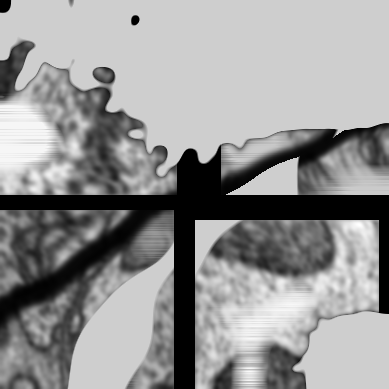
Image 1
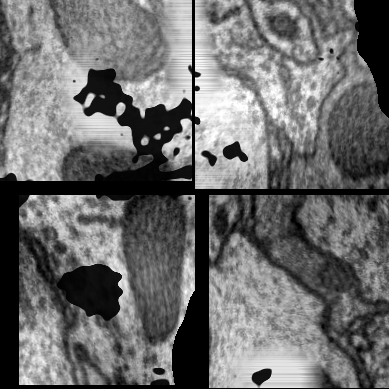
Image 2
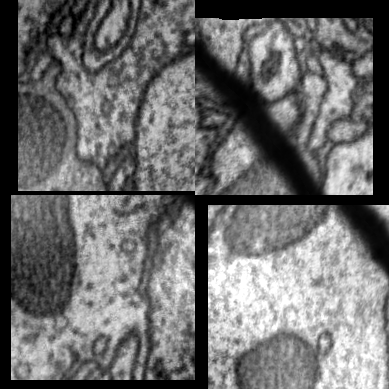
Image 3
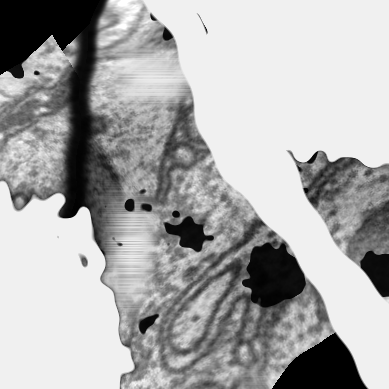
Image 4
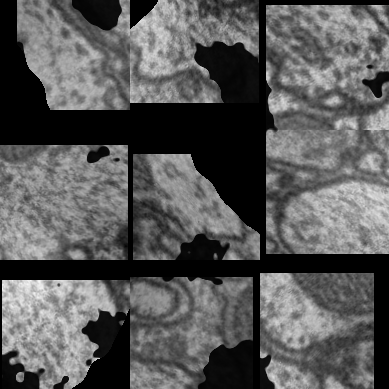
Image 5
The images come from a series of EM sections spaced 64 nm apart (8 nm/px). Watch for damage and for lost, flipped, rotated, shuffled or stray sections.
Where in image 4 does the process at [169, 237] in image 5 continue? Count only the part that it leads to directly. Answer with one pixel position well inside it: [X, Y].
[255, 312]

